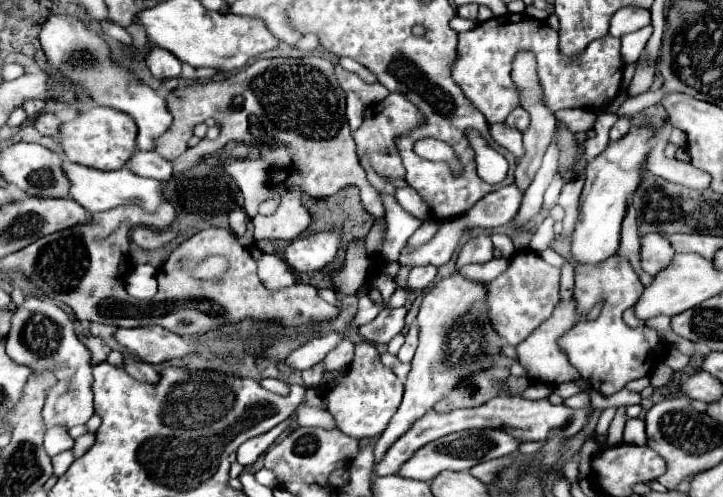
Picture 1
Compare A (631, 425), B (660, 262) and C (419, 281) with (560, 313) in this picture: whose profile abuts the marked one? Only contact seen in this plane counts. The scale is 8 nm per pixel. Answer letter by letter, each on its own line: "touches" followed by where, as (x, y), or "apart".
A: apart
B: apart
C: apart

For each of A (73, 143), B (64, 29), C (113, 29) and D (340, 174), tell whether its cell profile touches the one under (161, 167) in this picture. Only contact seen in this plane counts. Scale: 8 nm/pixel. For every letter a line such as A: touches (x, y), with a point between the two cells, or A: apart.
A: touches (130, 158)
B: touches (145, 151)
C: apart
D: touches (167, 159)

